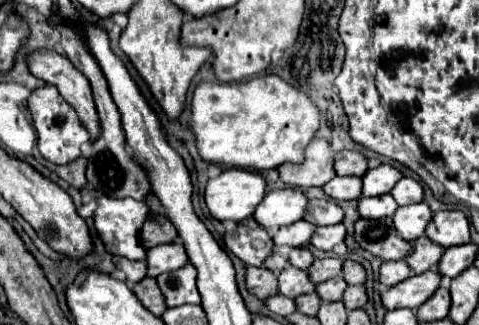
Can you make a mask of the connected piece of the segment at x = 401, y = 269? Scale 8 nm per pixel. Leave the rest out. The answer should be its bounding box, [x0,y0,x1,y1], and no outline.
[380,260,412,288]

